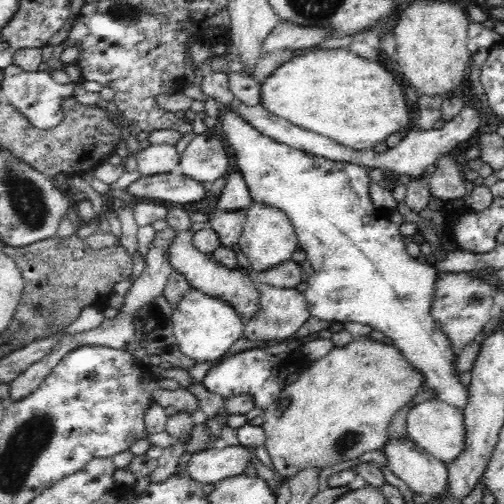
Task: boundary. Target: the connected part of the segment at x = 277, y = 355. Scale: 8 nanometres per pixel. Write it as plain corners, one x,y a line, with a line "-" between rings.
291,338
269,347
243,350
226,360
220,360
217,365
211,367
201,383
208,392
219,394
226,400
229,397
250,394
254,397
256,407
260,407
264,412
273,402
276,402
284,387
288,385
285,376
303,370
302,368
306,366
302,352
303,344
302,338

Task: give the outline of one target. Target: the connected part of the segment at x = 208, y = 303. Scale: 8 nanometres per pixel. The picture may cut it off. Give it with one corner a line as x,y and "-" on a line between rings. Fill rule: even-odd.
190,287
172,306
173,335
179,349
197,362
220,360
230,346
239,338
244,337
246,322
226,301
218,295
208,294
198,287

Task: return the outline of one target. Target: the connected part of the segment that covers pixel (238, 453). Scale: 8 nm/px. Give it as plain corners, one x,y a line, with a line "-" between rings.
244,445
212,448
194,453
186,470
192,480
214,485
229,475
244,474
252,459
250,449

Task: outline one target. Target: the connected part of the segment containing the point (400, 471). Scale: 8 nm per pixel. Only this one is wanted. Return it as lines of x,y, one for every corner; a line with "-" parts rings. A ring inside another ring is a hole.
408,435
389,438
381,451
384,452
388,468
400,480
404,480
413,493
432,500
444,500
450,496
450,490
447,490
447,465
413,444

